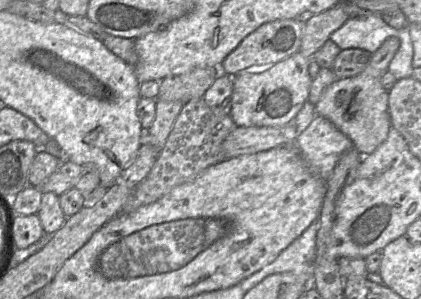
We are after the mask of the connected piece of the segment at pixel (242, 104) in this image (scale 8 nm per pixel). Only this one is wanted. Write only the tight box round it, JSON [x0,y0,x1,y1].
[230,51,312,127]

